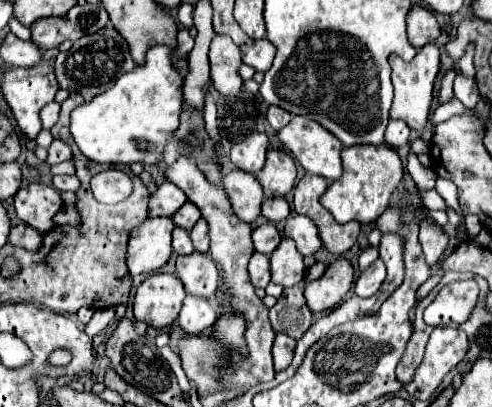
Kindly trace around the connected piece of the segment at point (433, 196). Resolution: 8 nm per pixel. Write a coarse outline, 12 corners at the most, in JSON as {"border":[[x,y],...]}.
{"border":[[435,189],[420,194],[428,209],[448,207]]}

